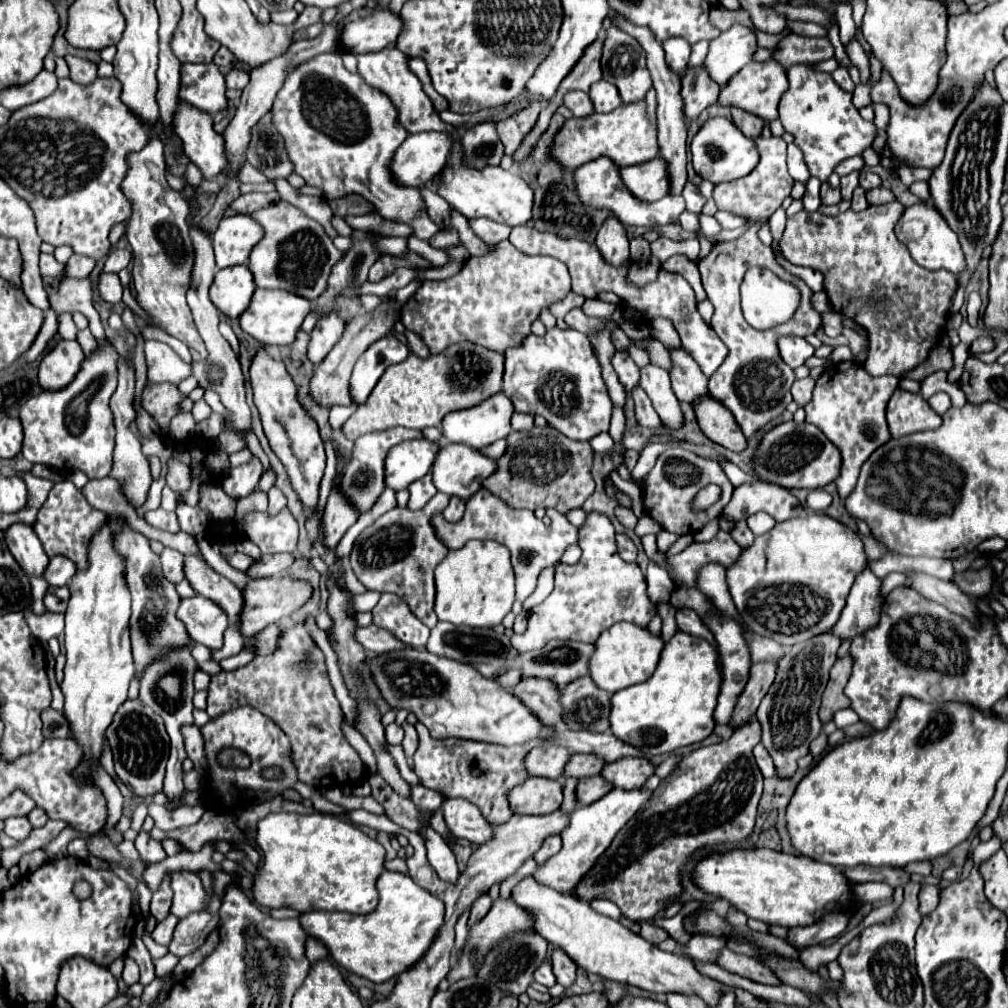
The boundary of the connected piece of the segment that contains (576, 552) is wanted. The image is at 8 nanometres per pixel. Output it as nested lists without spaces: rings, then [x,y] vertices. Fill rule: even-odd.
[[[577,544],[571,545],[566,549],[560,561],[568,565],[574,565],[579,561],[581,554],[582,551]]]

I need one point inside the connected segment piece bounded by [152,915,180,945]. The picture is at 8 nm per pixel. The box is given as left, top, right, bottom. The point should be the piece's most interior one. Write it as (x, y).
(162, 934)

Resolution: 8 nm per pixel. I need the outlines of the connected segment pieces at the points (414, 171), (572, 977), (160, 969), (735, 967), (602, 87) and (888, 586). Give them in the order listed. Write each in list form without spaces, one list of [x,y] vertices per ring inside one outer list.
[[[422,131],[410,135],[392,159],[392,171],[398,183],[420,187],[438,175],[450,155],[452,135],[438,131]]]
[[[558,947],[552,949],[552,967],[554,967],[554,975],[562,987],[570,987],[576,981],[578,965]]]
[[[166,953],[160,959],[152,959],[152,963],[154,963],[154,969],[156,969],[156,977],[162,977],[174,970],[176,963],[178,963],[178,957],[172,955],[172,953]]]
[[[724,949],[722,955],[718,957],[718,965],[724,967],[730,973],[738,973],[742,977],[748,977],[752,981],[758,983],[766,983],[766,985],[782,985],[782,981],[778,979],[778,975],[764,963],[760,963],[758,959],[746,957],[746,955],[738,955],[730,949]]]
[[[604,79],[594,83],[594,87],[590,89],[590,99],[596,107],[596,113],[610,113],[616,107],[620,107],[620,103],[622,103],[618,89]]]
[[[898,572],[890,573],[882,581],[881,594],[882,596],[887,596],[892,589],[906,585],[907,583],[908,577],[905,574]]]

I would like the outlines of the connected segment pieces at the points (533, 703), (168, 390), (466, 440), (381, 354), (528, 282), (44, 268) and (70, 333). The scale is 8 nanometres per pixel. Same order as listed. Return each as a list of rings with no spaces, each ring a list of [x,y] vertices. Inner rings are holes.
[[[520,679],[512,693],[538,717],[544,727],[558,727],[564,723],[562,719],[562,705],[560,705],[560,685],[552,683],[550,679]]]
[[[162,383],[162,385],[146,385],[142,395],[142,407],[156,419],[162,433],[166,435],[170,419],[178,411],[178,403],[184,399],[184,395],[178,391],[176,385]]]
[[[498,393],[466,411],[452,411],[450,415],[446,415],[446,419],[442,421],[442,435],[450,443],[464,443],[464,445],[482,449],[510,435],[512,413],[514,413],[514,405],[510,403],[510,399],[504,393]]]
[[[386,335],[372,343],[364,353],[362,359],[354,365],[348,393],[354,405],[364,405],[370,391],[386,371],[386,367],[396,365],[408,357],[408,349],[400,343],[394,335]]]
[[[502,241],[482,257],[468,257],[456,275],[442,281],[424,281],[404,303],[400,321],[408,331],[422,337],[432,355],[460,341],[504,353],[508,347],[522,345],[540,311],[568,293],[570,279],[562,261],[548,255],[526,255]]]
[[[42,253],[40,255],[40,273],[42,275],[50,275],[50,277],[54,277],[54,279],[62,279],[62,269],[64,269],[64,265],[62,263],[58,263],[56,259],[54,259],[54,255],[46,255],[46,253]]]
[[[62,313],[62,315],[58,317],[58,323],[60,323],[58,333],[60,333],[62,339],[76,339],[78,329],[76,329],[76,325],[74,325],[74,321],[72,321],[72,313]]]

